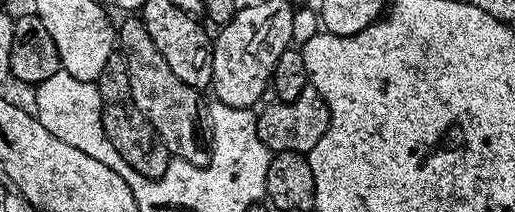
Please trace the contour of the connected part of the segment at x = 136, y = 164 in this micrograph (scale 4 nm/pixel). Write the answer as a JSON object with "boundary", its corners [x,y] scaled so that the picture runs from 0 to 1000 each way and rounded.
{"boundary":[[[221,245],[212,264],[188,401],[200,495],[200,599],[216,665],[216,703],[229,741],[247,759],[252,797],[280,821],[285,840],[311,840],[336,736],[297,604],[293,571],[280,547],[274,509],[266,509],[258,472],[258,434],[250,415],[250,302],[237,245]]]}

